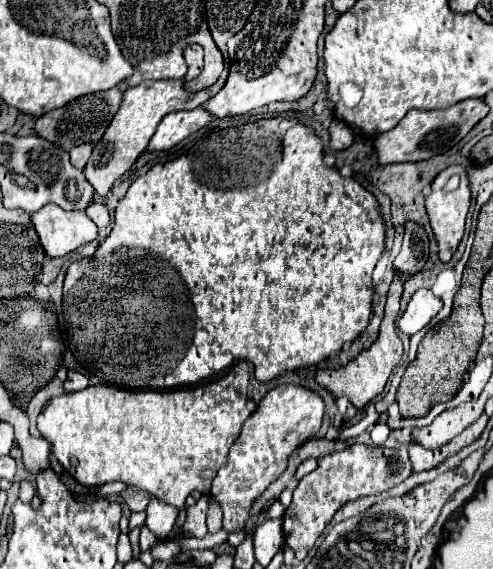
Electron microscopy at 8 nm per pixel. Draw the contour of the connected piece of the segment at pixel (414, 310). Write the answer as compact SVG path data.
M421 288L413 294L407 310L397 320L397 328L401 332L413 336L415 332L423 330L431 322L431 318L441 310L441 306L443 306L443 302L437 296L433 296L431 290Z

